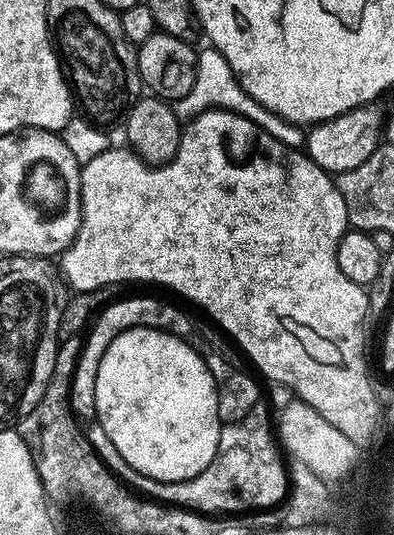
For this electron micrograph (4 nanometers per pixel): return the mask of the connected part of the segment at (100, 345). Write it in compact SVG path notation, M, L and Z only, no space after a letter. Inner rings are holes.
M137 294L134 298L121 296L102 306L84 335L81 354L77 357L77 367L69 385L69 405L73 407L74 415L82 419L83 417L92 419L96 415L95 376L99 376L99 360L103 360L103 352L107 352L107 344L111 344L115 336L136 326L149 326L153 330L168 330L170 334L186 340L193 340L197 334L192 320L175 303L164 302L161 298L152 298L149 294Z

